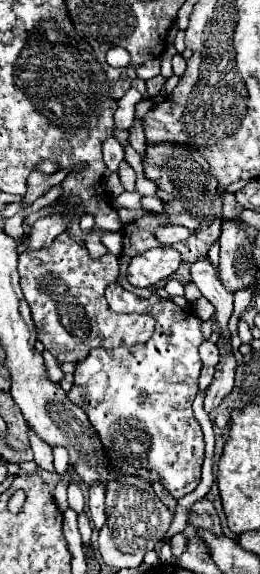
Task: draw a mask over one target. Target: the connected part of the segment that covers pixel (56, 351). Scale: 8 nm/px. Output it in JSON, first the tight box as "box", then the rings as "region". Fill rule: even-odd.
{"box":[19,234,155,364],"region":[[[59,234],[51,246],[19,254],[19,274],[25,300],[37,328],[37,340],[43,342],[59,364],[79,362],[93,348],[117,348],[147,342],[155,332],[155,320],[149,314],[117,314],[109,310],[105,288],[117,280],[119,260],[105,254],[93,260],[85,246],[79,246],[69,234]]]}

